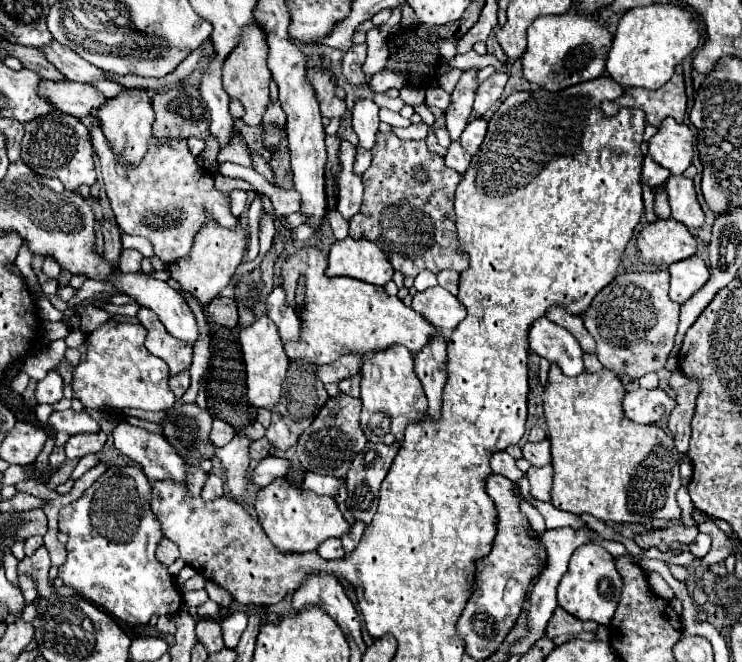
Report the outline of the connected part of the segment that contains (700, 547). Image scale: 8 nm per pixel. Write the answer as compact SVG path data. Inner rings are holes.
M698 534L696 540L690 544L690 552L692 552L694 556L698 556L698 558L706 556L708 550L710 550L710 538L708 538L706 534Z

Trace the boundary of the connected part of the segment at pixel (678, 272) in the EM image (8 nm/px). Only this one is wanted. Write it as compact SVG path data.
M690 256L686 260L674 262L670 268L670 300L682 304L694 292L698 292L710 278L710 270L700 256Z

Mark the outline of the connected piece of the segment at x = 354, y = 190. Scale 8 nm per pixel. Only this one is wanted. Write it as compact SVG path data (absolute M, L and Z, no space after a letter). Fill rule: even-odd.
M350 142L340 144L340 174L338 174L338 204L336 210L350 220L354 214L360 212L362 206L362 180L354 174L354 156L356 148Z

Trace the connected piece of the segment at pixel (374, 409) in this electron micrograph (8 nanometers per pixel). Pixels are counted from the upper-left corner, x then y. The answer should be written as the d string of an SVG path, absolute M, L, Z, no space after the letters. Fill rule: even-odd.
M396 344L394 348L384 348L382 352L374 352L374 356L366 356L360 368L360 390L362 390L362 414L360 426L370 442L400 442L404 438L404 428L410 422L418 422L428 410L426 396L420 380L414 374L412 354Z

